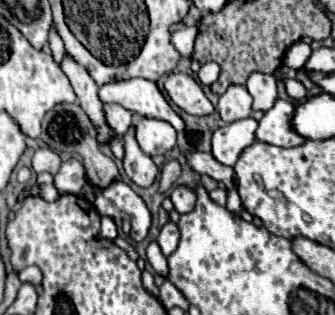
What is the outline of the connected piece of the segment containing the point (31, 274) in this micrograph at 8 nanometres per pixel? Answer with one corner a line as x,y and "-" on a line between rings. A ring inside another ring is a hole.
36,265
22,269
22,271
18,273
18,277
20,277
20,281
28,281
28,283
32,283
32,285
40,285
40,281
42,281
42,273
40,273
40,269
38,269

